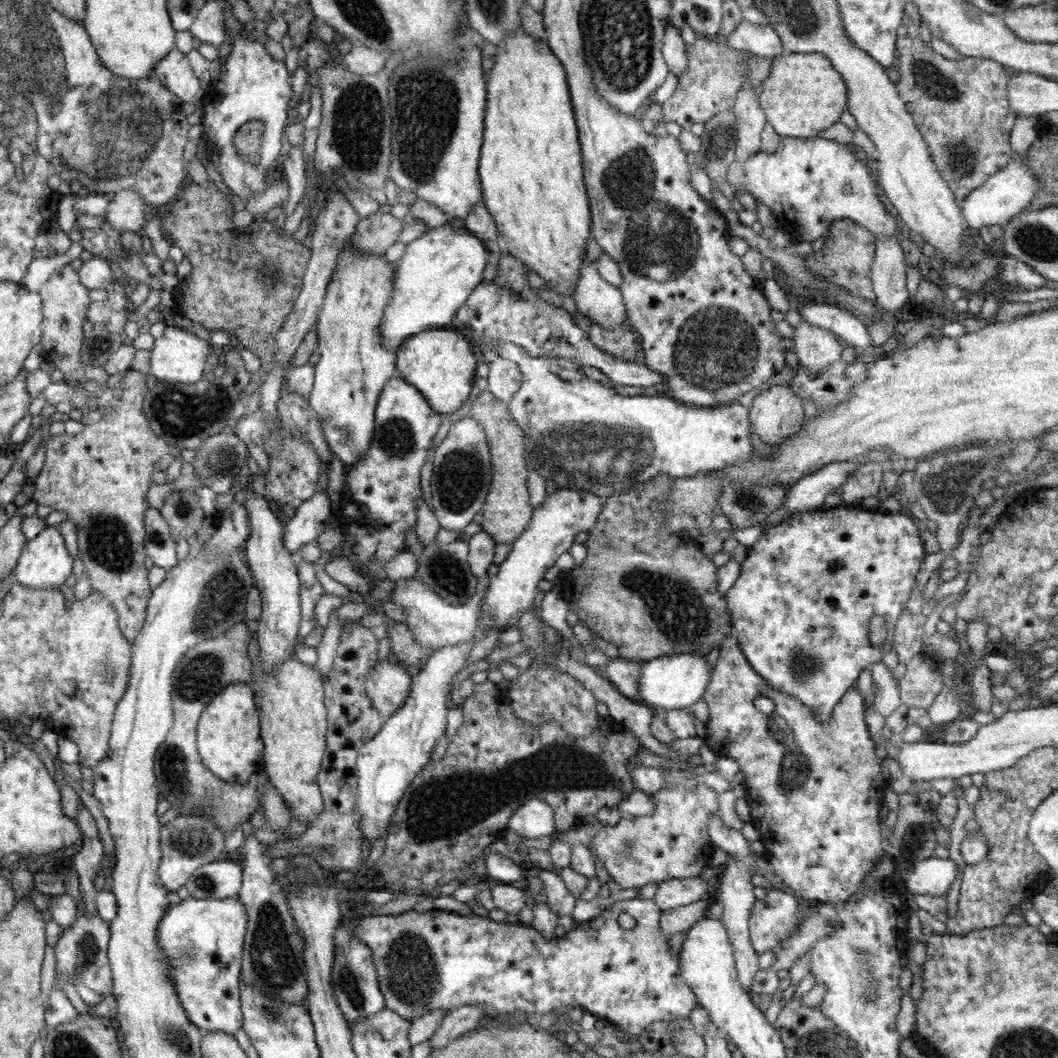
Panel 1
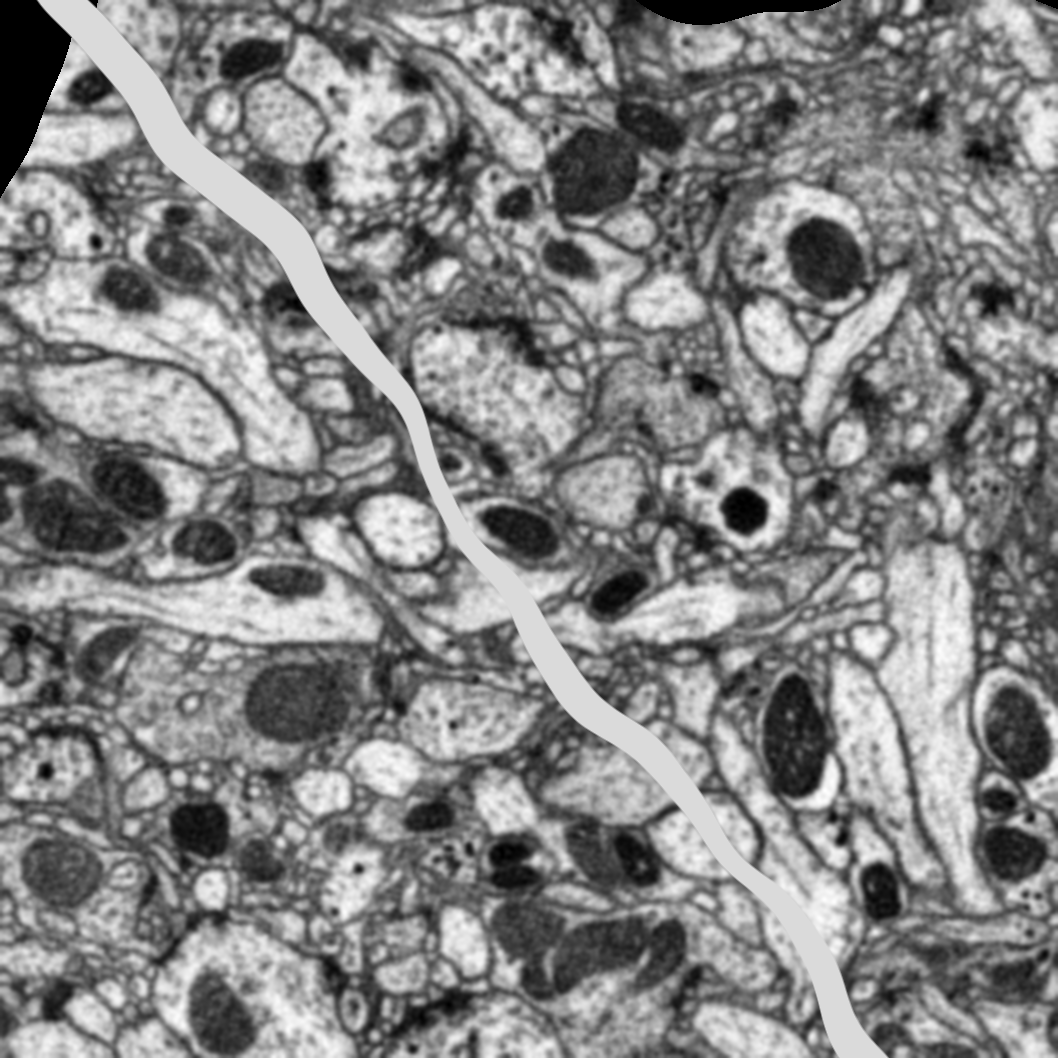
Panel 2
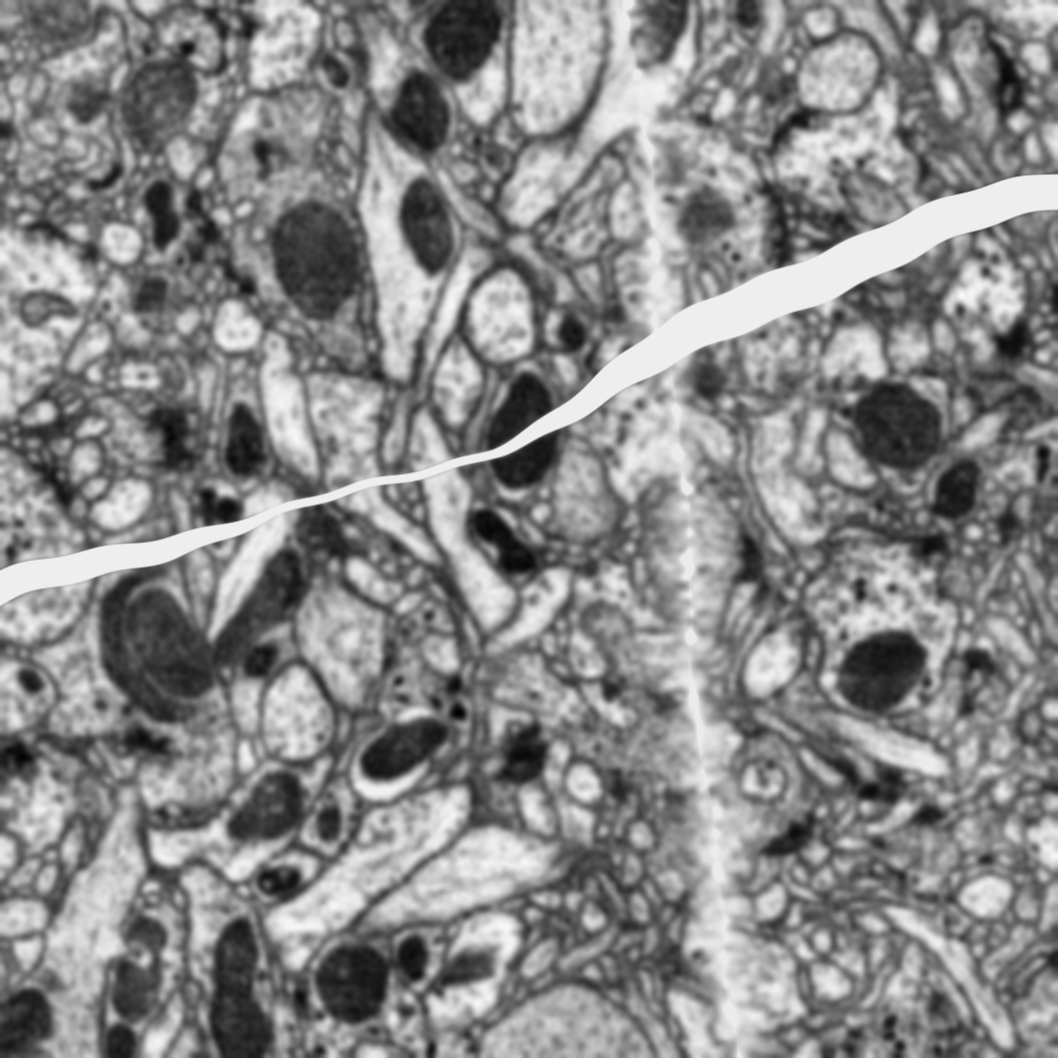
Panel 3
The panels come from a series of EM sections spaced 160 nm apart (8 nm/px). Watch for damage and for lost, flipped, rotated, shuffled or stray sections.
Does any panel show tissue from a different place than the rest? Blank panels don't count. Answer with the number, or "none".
none

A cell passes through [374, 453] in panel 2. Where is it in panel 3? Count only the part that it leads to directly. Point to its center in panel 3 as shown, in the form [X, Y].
[587, 278]

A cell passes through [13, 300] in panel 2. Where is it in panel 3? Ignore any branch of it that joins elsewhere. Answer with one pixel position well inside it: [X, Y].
[642, 7]

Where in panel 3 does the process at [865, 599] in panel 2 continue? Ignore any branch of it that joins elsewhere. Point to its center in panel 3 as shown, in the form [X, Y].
[581, 782]

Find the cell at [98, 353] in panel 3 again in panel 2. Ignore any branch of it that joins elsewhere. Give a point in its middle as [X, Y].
[290, 926]

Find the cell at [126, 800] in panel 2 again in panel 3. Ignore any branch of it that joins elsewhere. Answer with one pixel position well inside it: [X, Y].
[186, 157]

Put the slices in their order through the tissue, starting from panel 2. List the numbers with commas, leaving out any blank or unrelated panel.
2, 3, 1

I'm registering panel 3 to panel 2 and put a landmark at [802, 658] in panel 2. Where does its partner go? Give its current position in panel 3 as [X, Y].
[485, 732]

